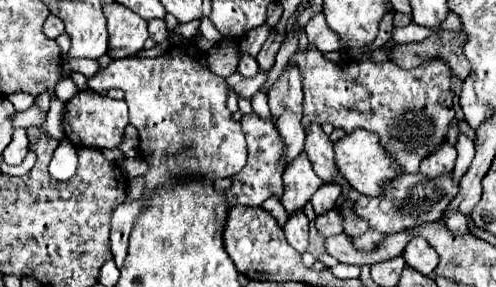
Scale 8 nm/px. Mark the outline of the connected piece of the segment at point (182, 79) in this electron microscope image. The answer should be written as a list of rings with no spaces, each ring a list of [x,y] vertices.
[[[196,38],[176,44],[176,54],[166,52],[158,58],[122,58],[112,60],[104,70],[98,70],[88,86],[96,92],[120,88],[126,92],[130,108],[130,124],[140,134],[140,156],[148,162],[150,170],[144,174],[142,198],[120,204],[112,214],[112,254],[120,268],[126,258],[128,236],[136,218],[146,208],[146,200],[162,186],[174,186],[188,180],[218,180],[238,174],[248,158],[248,148],[240,124],[234,122],[226,108],[228,86],[220,76],[208,70],[206,54],[196,48]]]

